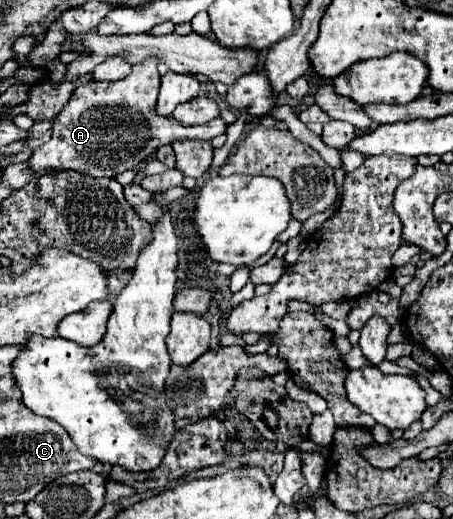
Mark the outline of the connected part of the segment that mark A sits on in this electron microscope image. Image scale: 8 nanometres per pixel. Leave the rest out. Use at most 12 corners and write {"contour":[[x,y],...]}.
{"contour":[[159,58],[81,86],[33,150],[39,176],[115,178],[159,146],[225,134],[155,112]]}

